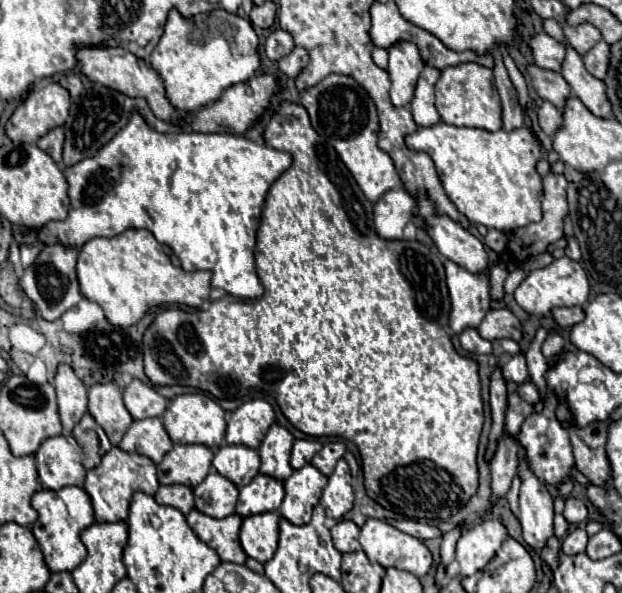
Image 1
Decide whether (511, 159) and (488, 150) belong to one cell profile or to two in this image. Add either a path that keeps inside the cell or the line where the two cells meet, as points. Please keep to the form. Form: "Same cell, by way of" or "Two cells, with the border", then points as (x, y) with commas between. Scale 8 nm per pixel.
Same cell, by way of (503, 150)

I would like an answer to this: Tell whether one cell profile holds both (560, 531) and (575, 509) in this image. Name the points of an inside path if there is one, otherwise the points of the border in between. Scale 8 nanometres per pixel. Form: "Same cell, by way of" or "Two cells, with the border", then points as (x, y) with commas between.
Two cells, with the border (563, 513), (564, 518), (566, 518), (566, 520), (568, 520), (570, 524), (573, 524), (573, 527)

